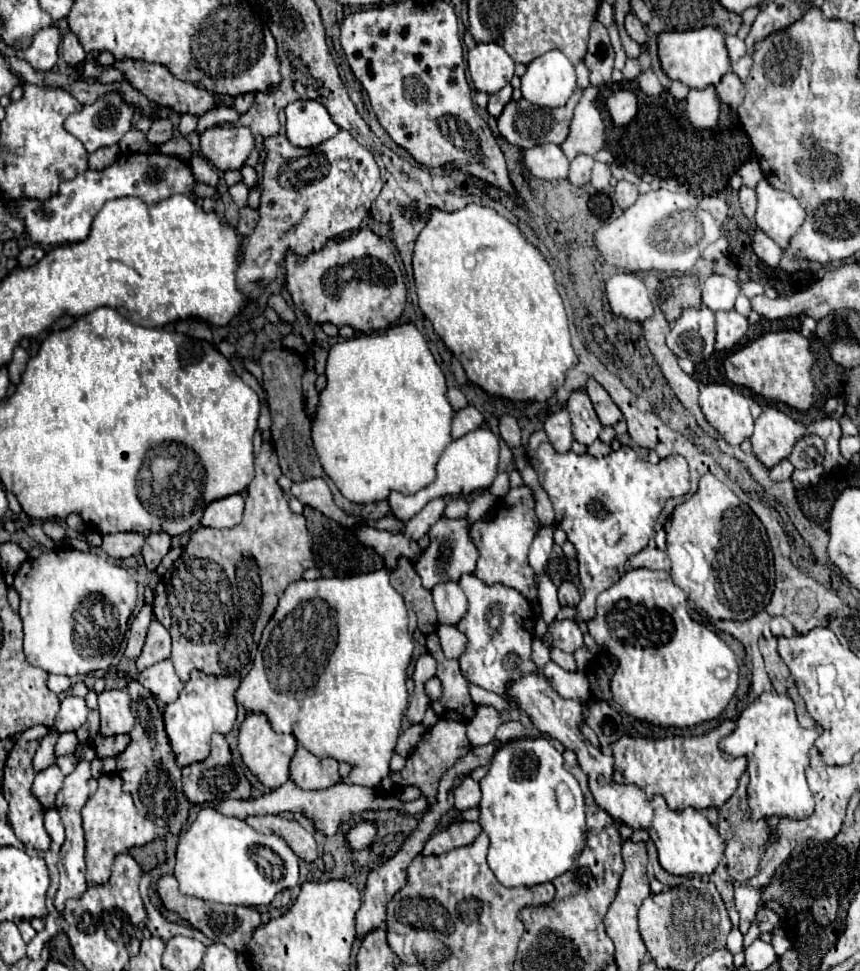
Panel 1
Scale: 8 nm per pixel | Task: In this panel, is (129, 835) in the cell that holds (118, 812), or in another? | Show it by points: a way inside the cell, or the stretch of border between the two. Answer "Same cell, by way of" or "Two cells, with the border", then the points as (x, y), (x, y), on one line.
Same cell, by way of (128, 822)

